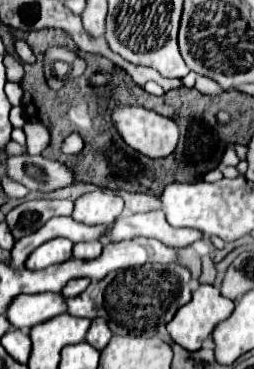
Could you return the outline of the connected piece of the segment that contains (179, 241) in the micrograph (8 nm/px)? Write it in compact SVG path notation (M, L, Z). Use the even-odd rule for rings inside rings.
M148 211L118 217L102 241L124 241L134 237L152 237L168 247L188 247L198 241L202 233L198 229L176 229L166 221L162 211Z

